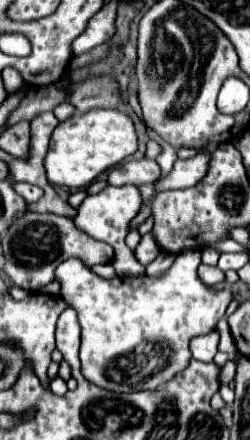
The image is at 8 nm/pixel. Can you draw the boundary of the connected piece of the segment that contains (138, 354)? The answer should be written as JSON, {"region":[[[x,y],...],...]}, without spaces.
{"region":[[[187,250],[185,254],[179,254],[175,258],[171,270],[167,270],[161,278],[115,276],[111,280],[103,280],[87,266],[83,266],[81,260],[77,258],[65,260],[55,270],[55,276],[61,280],[61,298],[65,298],[79,314],[81,322],[79,358],[83,376],[87,380],[93,380],[97,386],[105,390],[139,392],[139,390],[155,390],[159,384],[171,380],[177,372],[185,370],[191,360],[189,340],[193,336],[201,336],[215,330],[217,322],[225,316],[225,310],[233,298],[231,290],[215,292],[207,288],[197,276],[199,264],[201,264],[201,252]]]}

